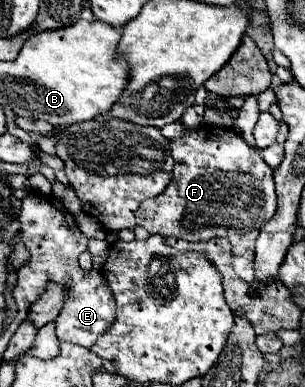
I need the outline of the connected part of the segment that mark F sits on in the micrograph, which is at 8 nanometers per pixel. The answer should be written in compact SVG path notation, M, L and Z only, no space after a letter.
M200 126L198 130L188 130L184 138L172 140L172 158L174 172L172 180L162 194L156 198L148 198L136 210L136 224L144 226L150 234L174 236L188 242L202 242L212 238L228 238L234 250L234 270L236 274L252 282L254 280L254 242L260 228L274 216L276 212L276 192L274 192L274 176L272 168L262 160L262 150L250 146L238 130L222 128L222 126Z

